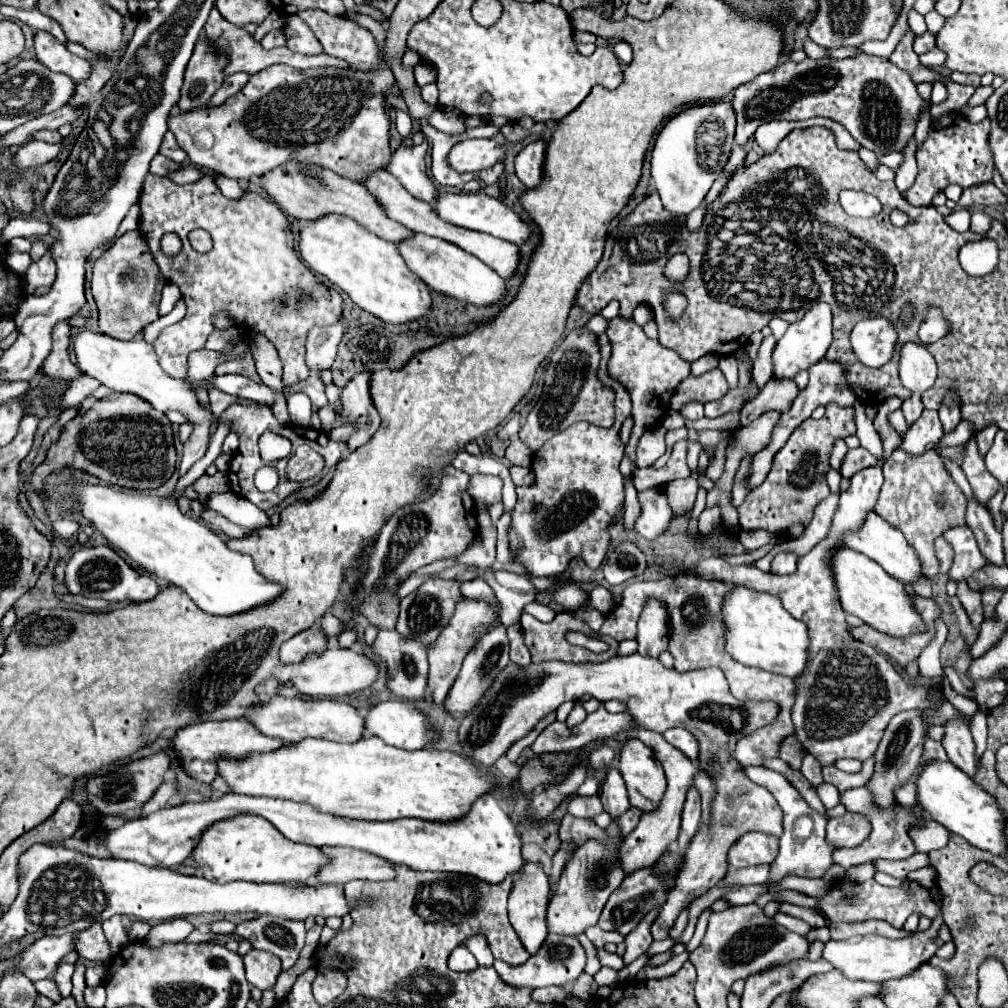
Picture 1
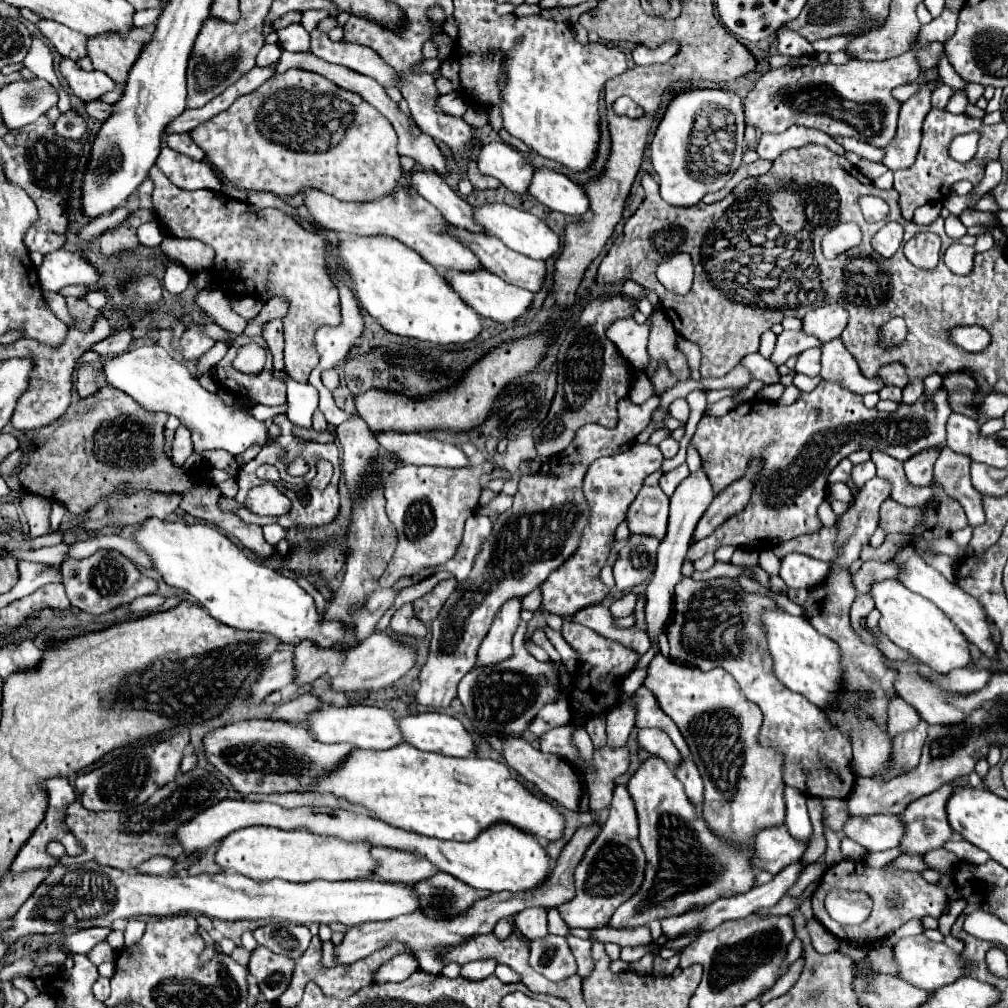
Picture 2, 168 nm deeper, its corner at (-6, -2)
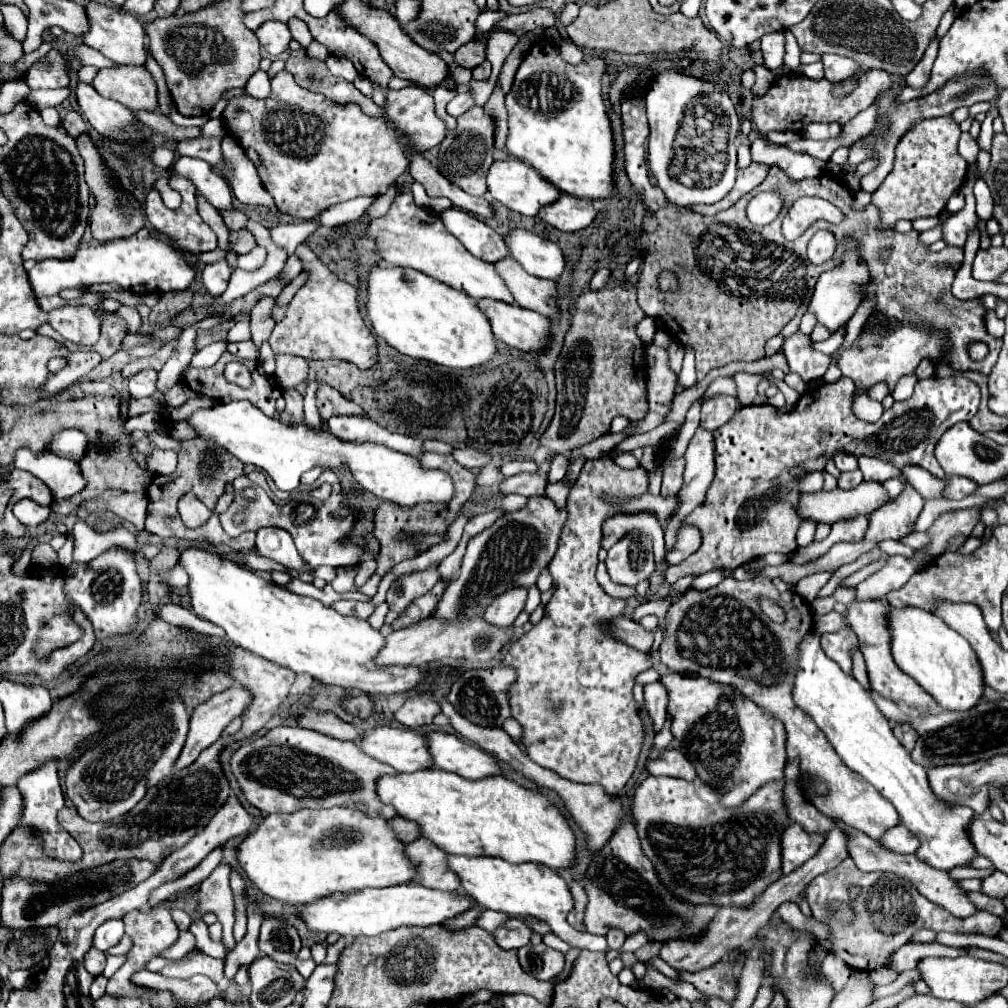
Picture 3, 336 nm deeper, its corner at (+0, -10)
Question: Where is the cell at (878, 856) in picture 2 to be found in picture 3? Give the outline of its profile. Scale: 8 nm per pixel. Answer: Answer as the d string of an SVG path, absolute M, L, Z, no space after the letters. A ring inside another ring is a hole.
M811 632L797 646L797 672L793 678L795 704L815 720L839 758L895 806L901 824L919 838L921 846L915 856L921 862L937 870L969 866L977 856L967 836L967 826L975 812L967 806L949 808L935 798L925 768L911 760L907 750L893 736L889 720L879 712L871 694L825 654L819 638L819 632Z

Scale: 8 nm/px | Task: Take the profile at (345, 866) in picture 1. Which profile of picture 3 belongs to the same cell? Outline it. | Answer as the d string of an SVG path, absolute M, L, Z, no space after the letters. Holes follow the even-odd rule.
M417 838L405 844L407 858L415 864L417 878L413 882L435 890L459 890L459 878L447 868L445 852L431 844L427 838Z

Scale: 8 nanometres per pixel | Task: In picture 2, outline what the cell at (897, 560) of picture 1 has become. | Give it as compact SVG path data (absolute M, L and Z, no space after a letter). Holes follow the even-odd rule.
M913 546L901 548L901 550L895 554L895 562L901 562L901 564L905 566L905 572L903 572L901 578L899 578L903 586L907 586L911 592L921 594L921 596L925 596L927 600L935 602L935 604L951 618L951 622L963 632L963 636L965 636L971 644L975 644L975 646L979 648L979 652L981 652L983 656L987 656L989 660L999 660L999 656L997 656L997 644L995 644L993 638L991 638L987 614L985 614L983 606L981 606L971 594L963 592L957 584L949 582L949 580L947 580L943 574L939 574L935 568L927 566L927 564L915 554Z

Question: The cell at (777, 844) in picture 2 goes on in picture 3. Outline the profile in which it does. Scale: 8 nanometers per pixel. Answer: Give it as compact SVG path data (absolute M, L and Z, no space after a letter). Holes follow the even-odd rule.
M791 824L781 834L781 874L803 866L823 844L823 836L807 834L799 824Z

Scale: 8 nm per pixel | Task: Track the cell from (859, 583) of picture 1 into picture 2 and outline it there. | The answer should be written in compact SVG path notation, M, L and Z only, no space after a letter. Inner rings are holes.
M883 580L879 584L873 584L871 596L875 600L875 608L881 612L879 630L887 634L889 640L901 650L907 650L909 656L913 656L917 662L929 666L931 672L949 674L955 668L967 668L971 664L967 638L931 600L913 594L897 580Z

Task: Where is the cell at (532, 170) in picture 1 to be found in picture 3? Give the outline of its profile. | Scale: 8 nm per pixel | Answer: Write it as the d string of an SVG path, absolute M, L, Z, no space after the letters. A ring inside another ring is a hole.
M559 194L559 198L551 202L551 206L543 206L537 216L561 232L579 232L593 222L595 214L597 210L591 200Z

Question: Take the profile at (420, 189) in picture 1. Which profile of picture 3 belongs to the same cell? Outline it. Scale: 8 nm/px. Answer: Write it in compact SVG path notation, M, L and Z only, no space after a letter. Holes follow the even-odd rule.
M459 208L443 210L441 220L445 228L477 258L485 262L497 262L505 258L507 246L503 244L503 238L483 220L475 218L469 212L463 212Z

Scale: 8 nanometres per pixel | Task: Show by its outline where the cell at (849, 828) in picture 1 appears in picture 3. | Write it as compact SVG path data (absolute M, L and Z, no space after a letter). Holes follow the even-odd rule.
M901 824L885 830L883 838L879 838L877 842L879 846L885 846L885 850L891 850L897 854L913 854L919 848L919 840Z

